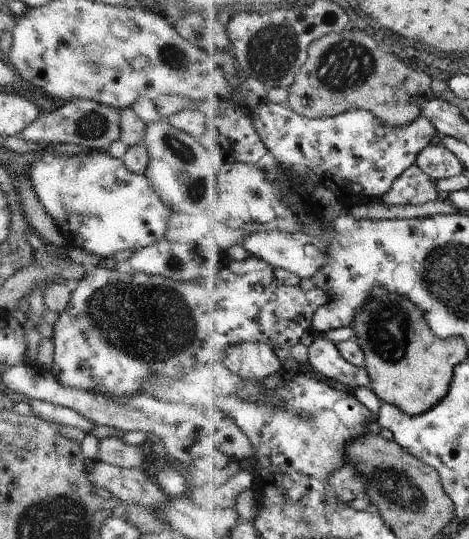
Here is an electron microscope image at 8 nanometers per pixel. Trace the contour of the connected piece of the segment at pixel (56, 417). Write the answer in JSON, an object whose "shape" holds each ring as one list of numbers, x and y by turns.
{"shape":[[34,400,29,403,32,409,32,415,40,417,42,420,47,420,53,423,58,423,61,426,75,426,85,433,95,426,87,418,84,418,75,410,68,407,58,406,48,401]]}

